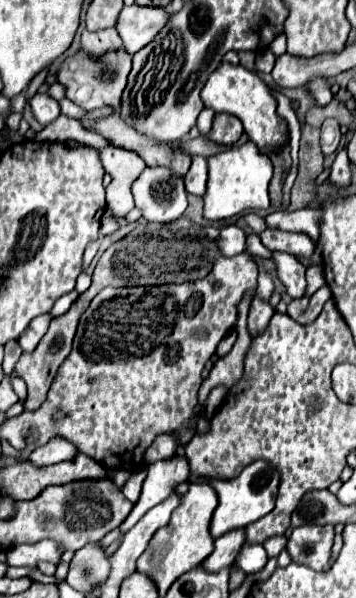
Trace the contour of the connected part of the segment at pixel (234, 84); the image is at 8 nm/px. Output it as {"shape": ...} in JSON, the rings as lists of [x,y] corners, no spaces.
{"shape":[[[231,62],[219,64],[219,68],[215,72],[211,72],[211,76],[207,78],[207,84],[201,90],[201,98],[203,98],[205,106],[213,108],[215,112],[235,114],[243,122],[245,132],[249,134],[251,142],[255,142],[263,152],[275,150],[275,148],[283,146],[283,142],[287,140],[287,122],[277,116],[277,112],[275,112],[277,102],[269,94],[267,84],[255,72],[247,70],[241,64],[237,64],[237,66]]]}

